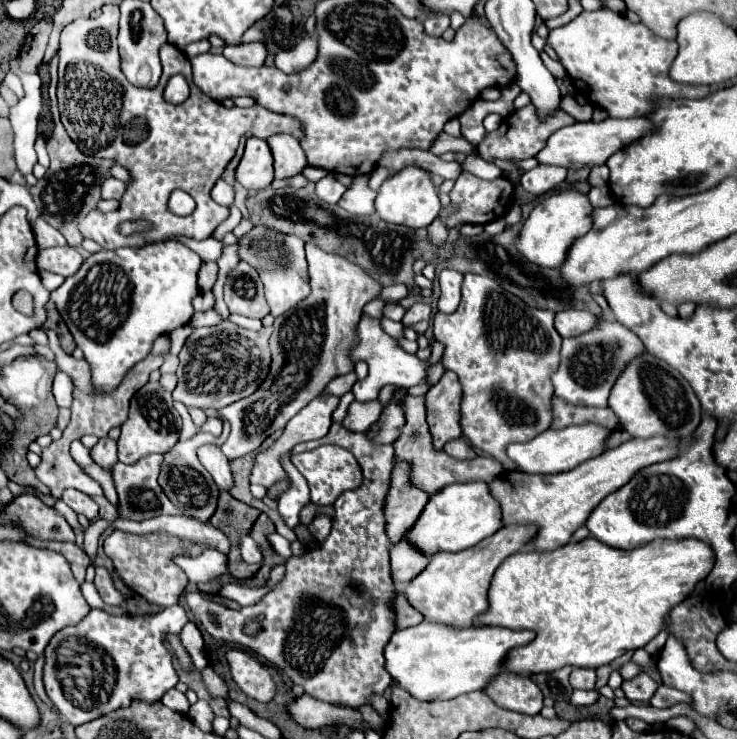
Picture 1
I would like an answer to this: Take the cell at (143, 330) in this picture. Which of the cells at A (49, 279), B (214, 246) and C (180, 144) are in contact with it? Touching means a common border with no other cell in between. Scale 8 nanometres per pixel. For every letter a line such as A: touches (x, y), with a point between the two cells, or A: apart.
A: touches (58, 286)
B: touches (189, 247)
C: touches (135, 246)

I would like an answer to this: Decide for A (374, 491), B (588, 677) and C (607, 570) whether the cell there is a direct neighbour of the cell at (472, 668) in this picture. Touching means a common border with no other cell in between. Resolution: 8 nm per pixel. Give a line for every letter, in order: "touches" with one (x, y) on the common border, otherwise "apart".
A: touches (383, 657)
B: apart
C: touches (511, 629)

